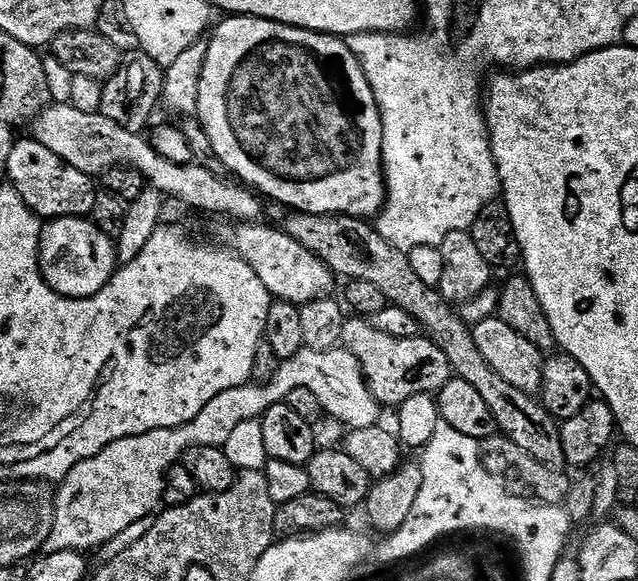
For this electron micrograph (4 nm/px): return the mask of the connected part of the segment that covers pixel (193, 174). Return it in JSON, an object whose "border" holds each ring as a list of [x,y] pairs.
{"border":[[[51,104],[32,123],[32,136],[35,141],[44,143],[48,151],[60,155],[64,163],[72,163],[76,171],[101,175],[123,165],[138,171],[147,186],[160,191],[163,198],[170,200],[171,197],[190,209],[219,213],[222,217],[231,217],[234,223],[258,223],[263,220],[263,202],[256,196],[255,190],[235,180],[212,175],[212,171],[199,165],[177,165],[169,159],[158,157],[142,133],[134,133],[131,129],[120,127],[120,123],[112,123],[112,119],[105,117],[101,111],[89,113],[76,111],[76,107],[71,105]]]}

